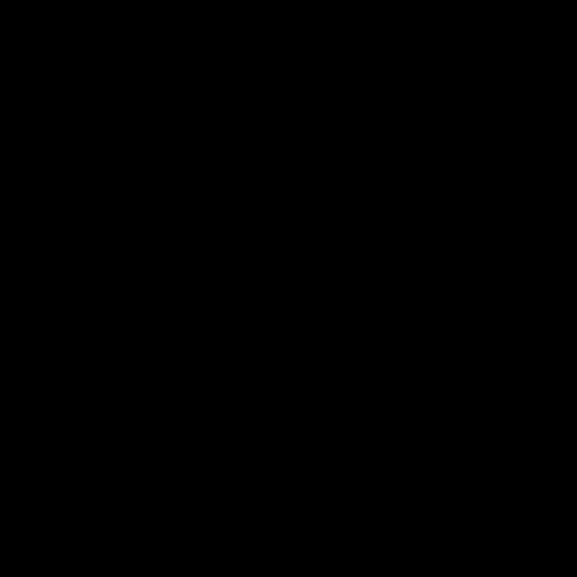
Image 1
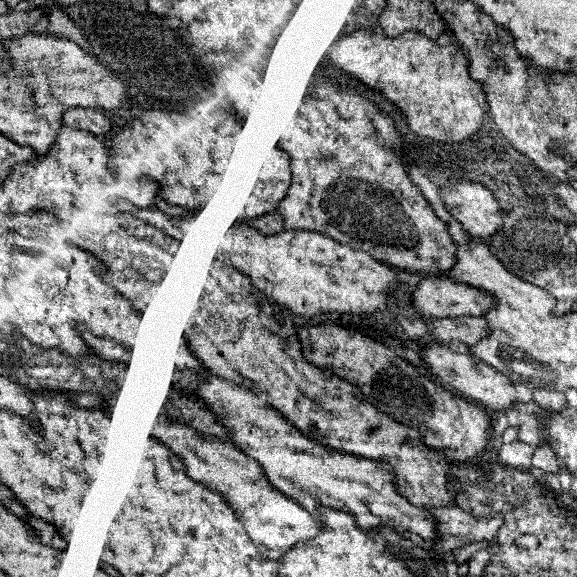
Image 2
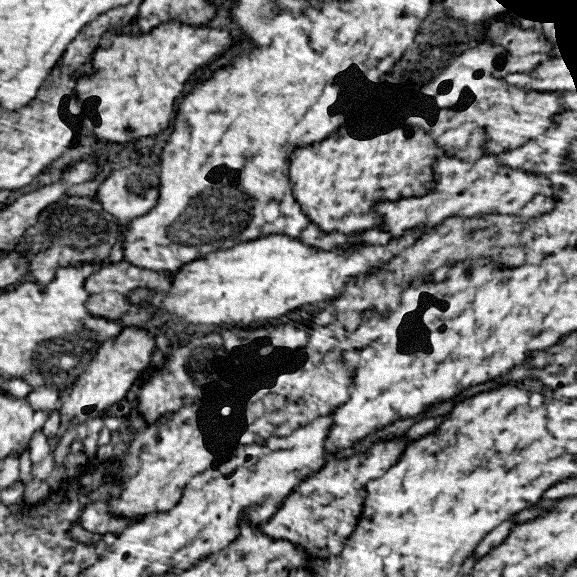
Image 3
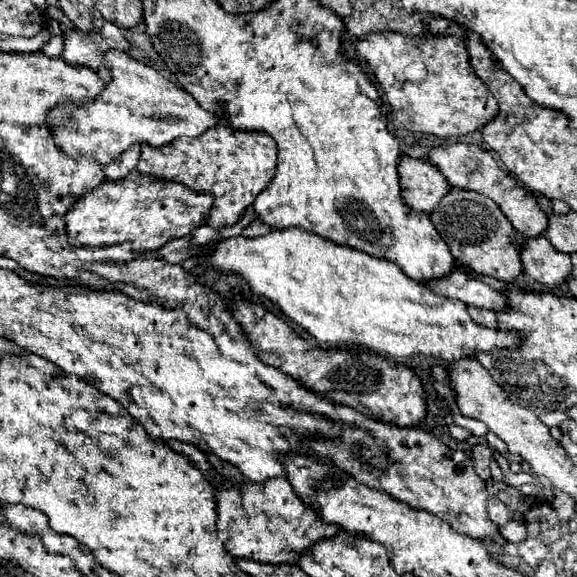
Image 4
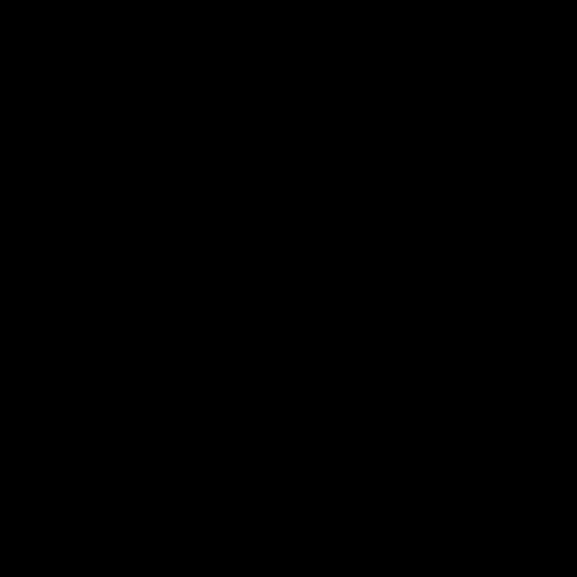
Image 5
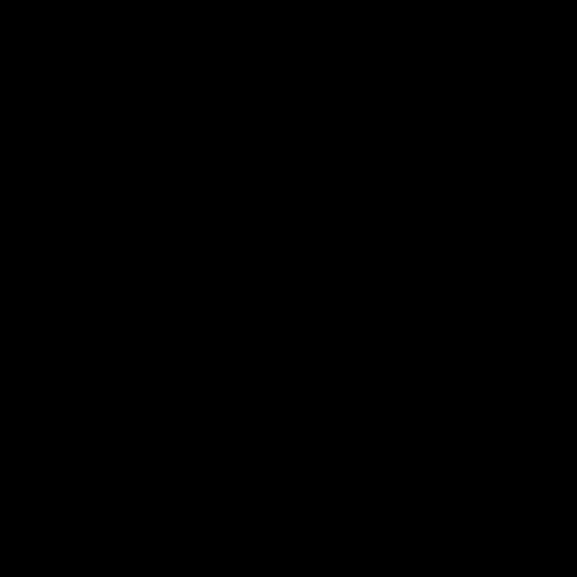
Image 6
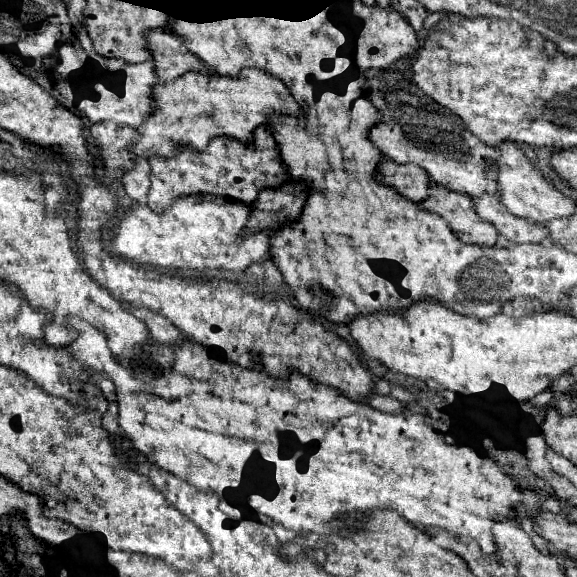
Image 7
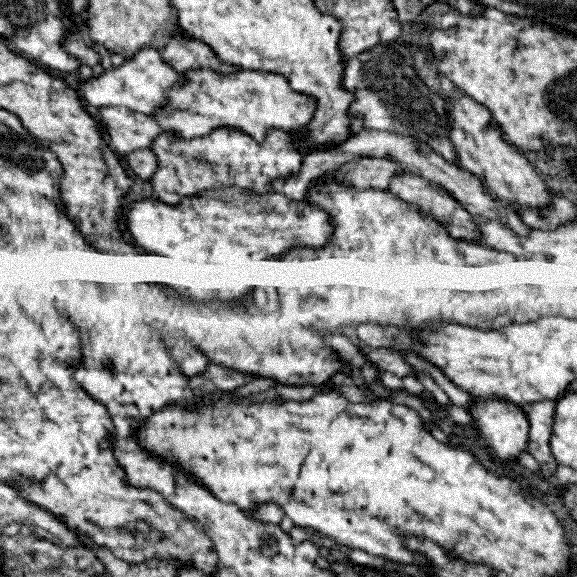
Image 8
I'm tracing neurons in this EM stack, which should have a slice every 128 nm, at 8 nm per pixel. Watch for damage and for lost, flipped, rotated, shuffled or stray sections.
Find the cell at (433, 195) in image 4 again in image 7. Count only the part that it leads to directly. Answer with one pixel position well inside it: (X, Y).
(413, 181)

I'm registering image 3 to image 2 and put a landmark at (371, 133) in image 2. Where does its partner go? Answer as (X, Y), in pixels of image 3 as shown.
(219, 128)

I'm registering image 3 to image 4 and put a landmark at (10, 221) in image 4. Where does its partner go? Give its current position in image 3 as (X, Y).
(576, 194)

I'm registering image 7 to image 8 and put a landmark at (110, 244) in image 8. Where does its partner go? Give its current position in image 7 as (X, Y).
(114, 266)

